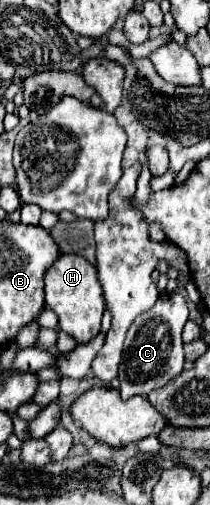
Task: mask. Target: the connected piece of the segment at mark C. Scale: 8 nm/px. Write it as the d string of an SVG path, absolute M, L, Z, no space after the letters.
M165 292L159 296L157 304L143 312L129 328L123 356L119 362L119 382L121 382L121 398L129 400L131 396L147 396L149 392L165 386L169 380L181 374L183 370L183 340L181 330L189 320L187 302L179 292Z

